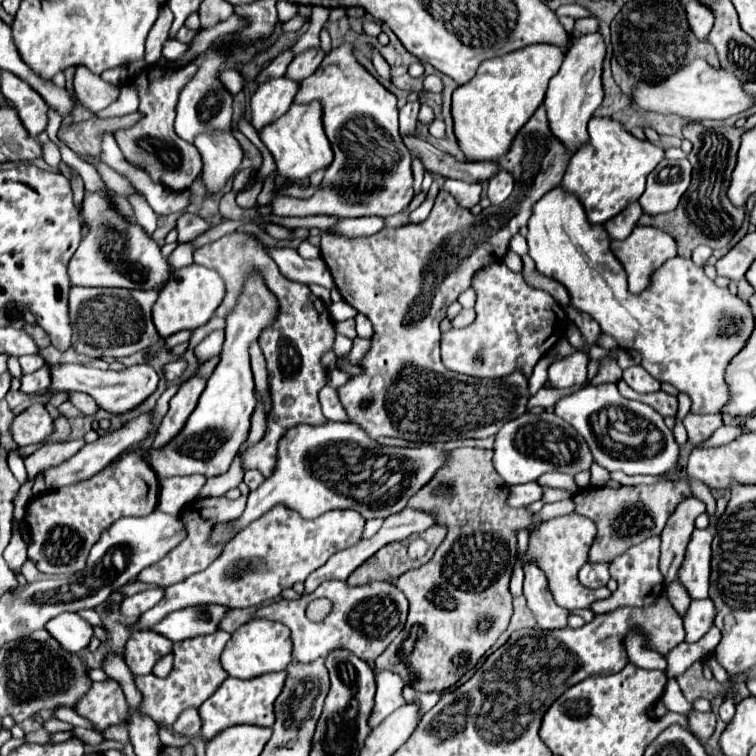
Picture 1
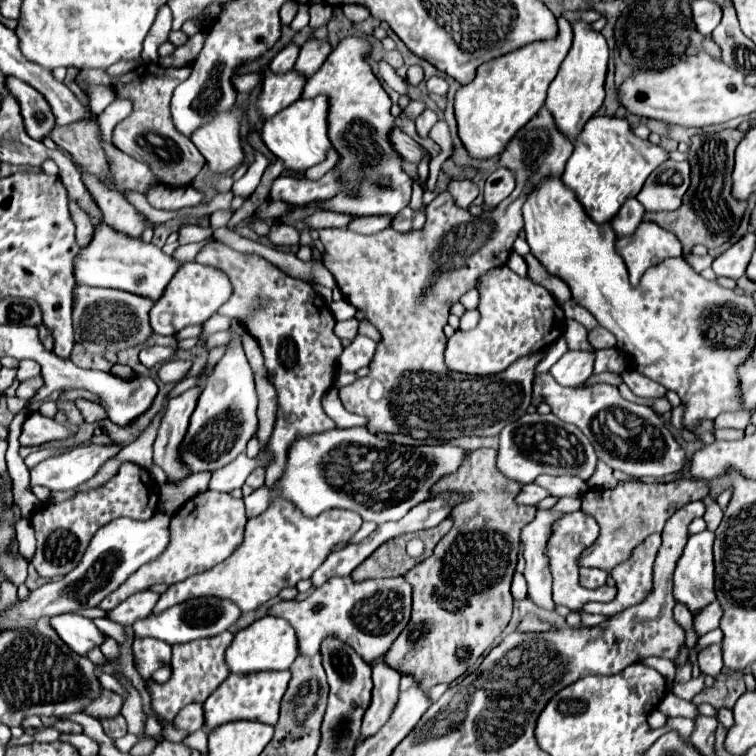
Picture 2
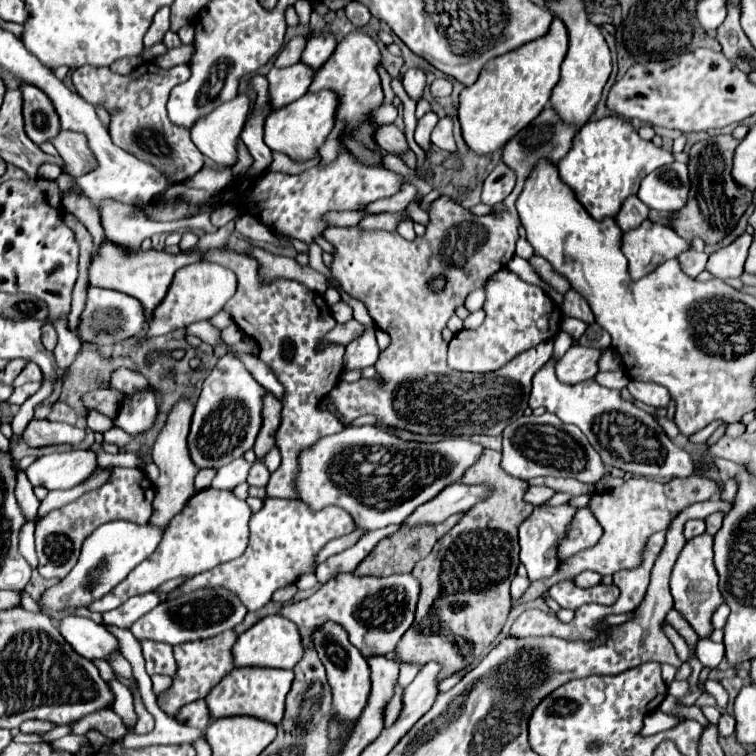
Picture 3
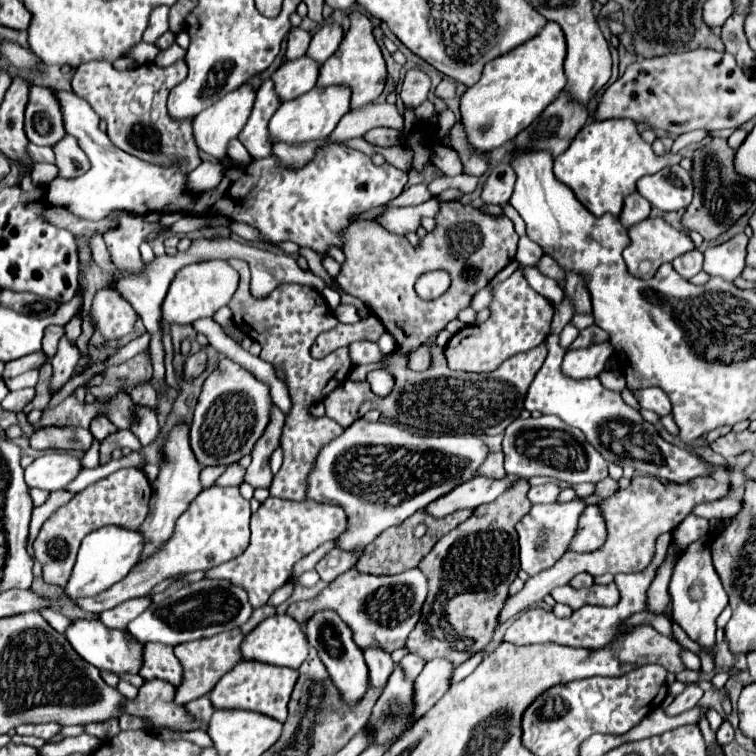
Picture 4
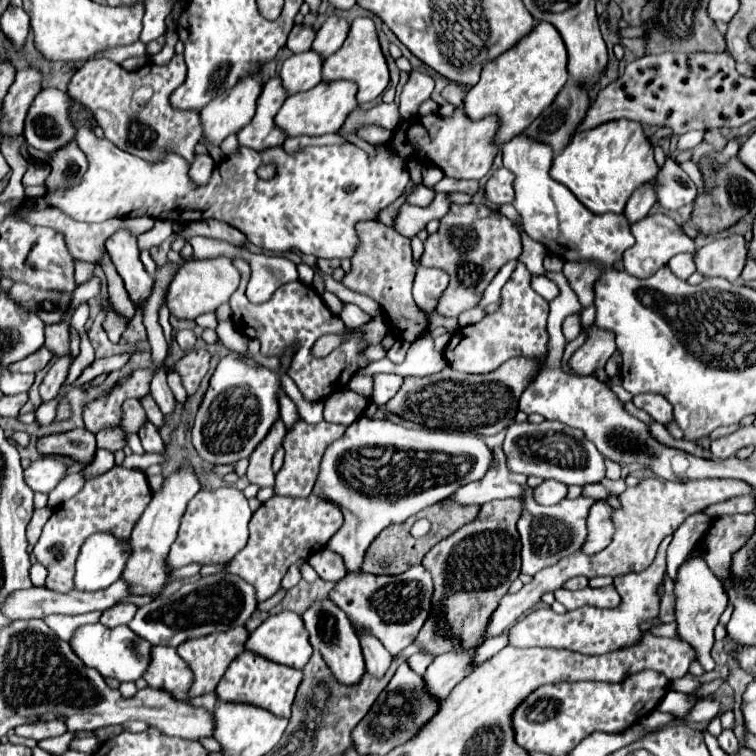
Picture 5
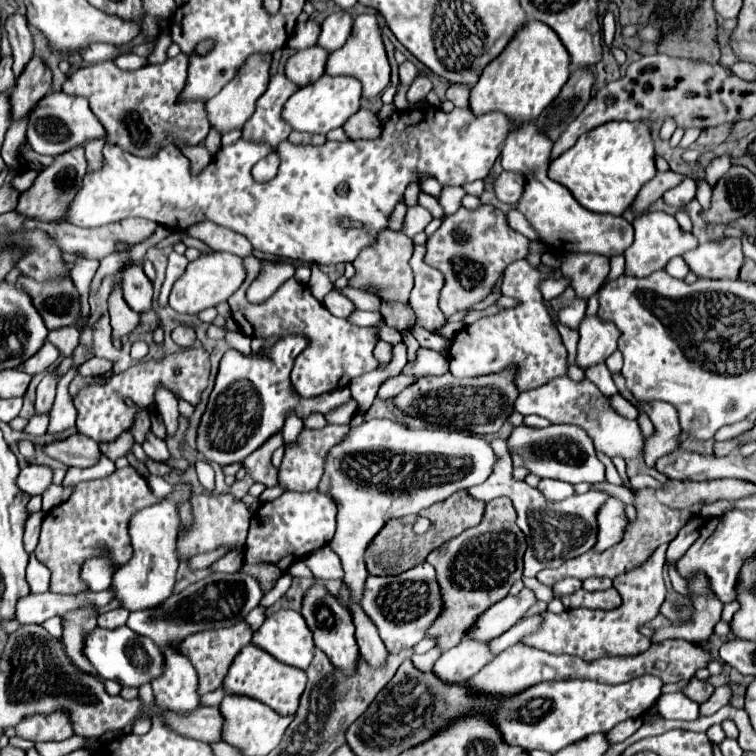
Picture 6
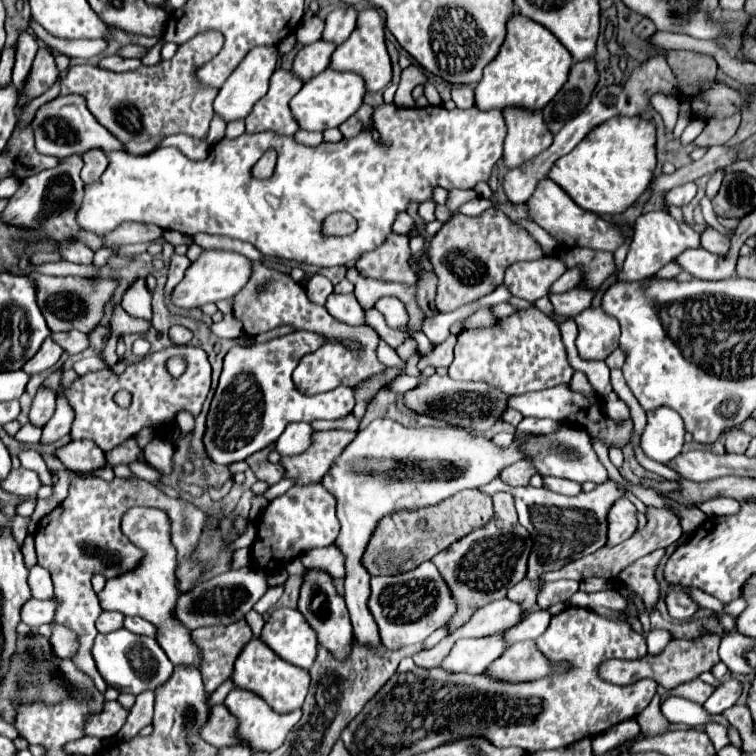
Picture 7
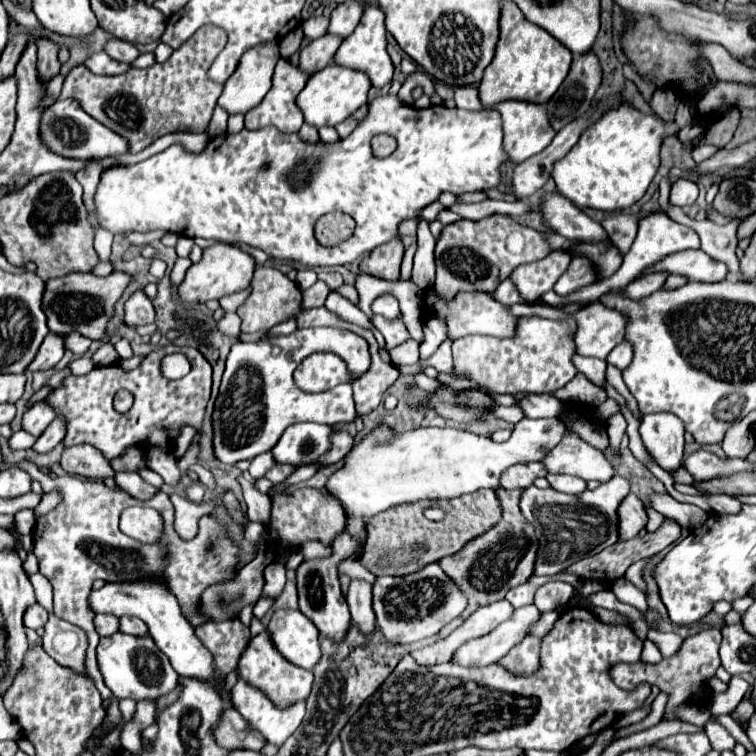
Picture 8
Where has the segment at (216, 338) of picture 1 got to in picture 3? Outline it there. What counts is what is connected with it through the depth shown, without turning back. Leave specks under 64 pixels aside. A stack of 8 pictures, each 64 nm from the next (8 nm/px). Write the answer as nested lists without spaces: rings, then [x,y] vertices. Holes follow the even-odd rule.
[[[230,324],[228,328],[224,328],[222,330],[222,338],[228,342],[228,344],[238,344],[240,340],[242,340],[242,332],[240,332],[240,328],[236,328],[236,324]]]

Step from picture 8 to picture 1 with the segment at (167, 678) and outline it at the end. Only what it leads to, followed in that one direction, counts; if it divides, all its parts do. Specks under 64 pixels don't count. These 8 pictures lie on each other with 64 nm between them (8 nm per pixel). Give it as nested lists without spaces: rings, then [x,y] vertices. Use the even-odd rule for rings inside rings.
[[[64,612],[48,620],[46,628],[64,648],[68,648],[68,652],[82,652],[84,648],[88,648],[94,636],[94,628],[74,612]]]

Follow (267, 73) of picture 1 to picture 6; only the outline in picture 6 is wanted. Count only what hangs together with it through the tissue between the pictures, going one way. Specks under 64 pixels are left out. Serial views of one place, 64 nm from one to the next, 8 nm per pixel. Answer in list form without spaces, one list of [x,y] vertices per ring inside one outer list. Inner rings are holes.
[[[308,20],[308,22],[298,22],[294,28],[294,34],[288,40],[290,48],[302,50],[308,46],[314,46],[316,40],[320,36],[320,24],[316,20]]]

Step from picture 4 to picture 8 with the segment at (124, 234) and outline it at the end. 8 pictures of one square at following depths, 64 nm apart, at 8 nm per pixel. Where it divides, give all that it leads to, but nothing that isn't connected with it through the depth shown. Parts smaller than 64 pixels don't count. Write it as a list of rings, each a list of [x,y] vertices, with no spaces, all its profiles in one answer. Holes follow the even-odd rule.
[[[142,290],[136,292],[124,304],[124,308],[126,308],[124,322],[130,328],[136,328],[136,326],[144,326],[144,324],[152,324],[154,322],[154,306],[152,306],[152,302],[146,298],[146,294]]]

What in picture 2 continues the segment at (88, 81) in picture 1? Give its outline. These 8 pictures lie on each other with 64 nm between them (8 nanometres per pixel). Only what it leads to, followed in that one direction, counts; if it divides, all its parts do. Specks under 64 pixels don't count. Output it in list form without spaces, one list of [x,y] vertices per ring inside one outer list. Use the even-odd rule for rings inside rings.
[[[92,86],[90,90],[88,90],[88,106],[92,108],[92,112],[98,116],[98,114],[102,114],[102,110],[110,104],[110,102],[114,102],[114,94],[112,94],[112,90],[110,88],[104,88],[104,86]]]

